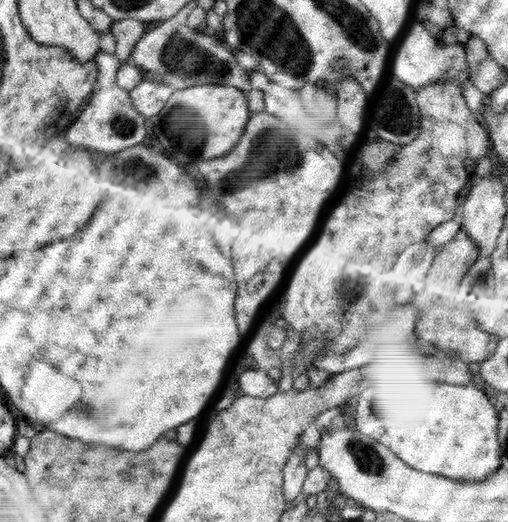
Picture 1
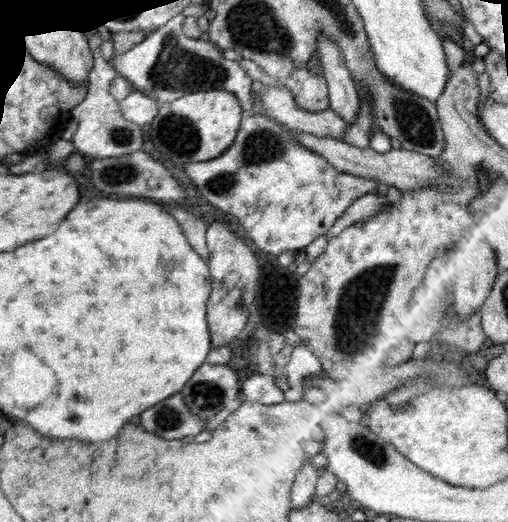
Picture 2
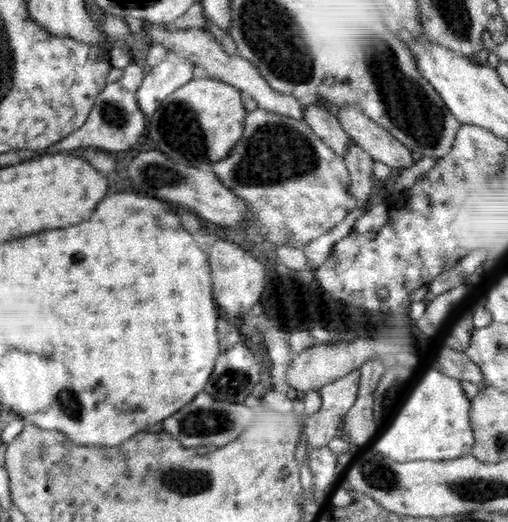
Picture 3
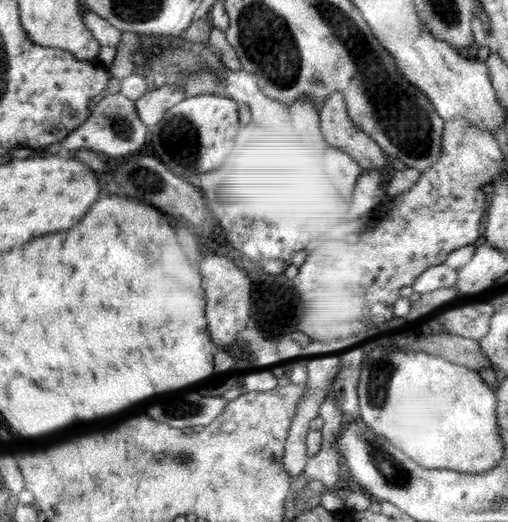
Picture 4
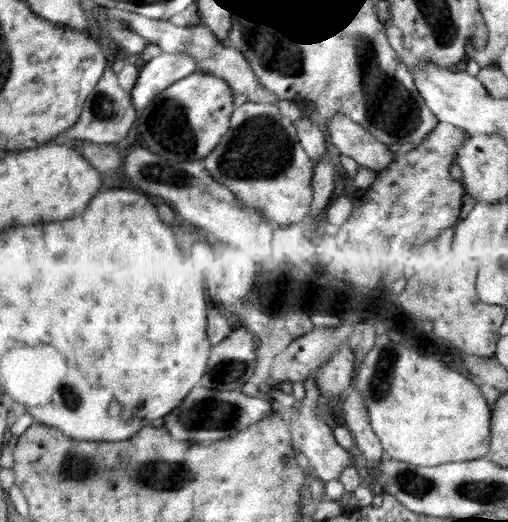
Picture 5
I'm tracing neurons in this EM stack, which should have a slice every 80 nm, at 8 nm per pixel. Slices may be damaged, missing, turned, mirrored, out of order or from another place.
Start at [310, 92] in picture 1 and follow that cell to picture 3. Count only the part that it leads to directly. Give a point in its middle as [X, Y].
[327, 127]

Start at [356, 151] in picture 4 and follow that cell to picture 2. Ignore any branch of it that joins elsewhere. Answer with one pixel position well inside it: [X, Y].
[344, 96]

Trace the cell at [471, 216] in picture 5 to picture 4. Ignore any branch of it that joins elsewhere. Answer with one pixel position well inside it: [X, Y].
[490, 264]

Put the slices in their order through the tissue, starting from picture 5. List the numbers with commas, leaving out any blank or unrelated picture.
5, 3, 4, 1, 2

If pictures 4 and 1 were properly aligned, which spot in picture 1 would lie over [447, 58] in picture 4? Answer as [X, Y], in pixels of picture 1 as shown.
[422, 43]

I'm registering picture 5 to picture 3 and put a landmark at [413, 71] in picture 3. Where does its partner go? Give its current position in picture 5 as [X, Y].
[397, 70]

